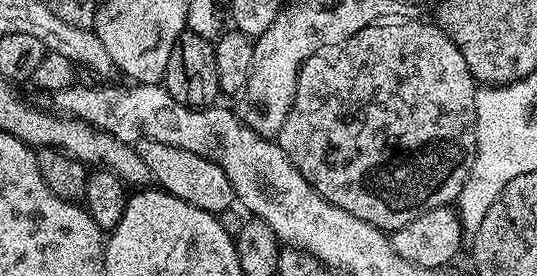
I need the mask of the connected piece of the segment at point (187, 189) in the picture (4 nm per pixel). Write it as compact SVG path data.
M142 139L135 148L142 161L146 161L146 169L150 169L153 180L174 197L213 213L221 213L234 203L230 177L226 177L214 161L206 161L206 157L198 157L198 153L190 153L174 145L162 145L162 141Z

